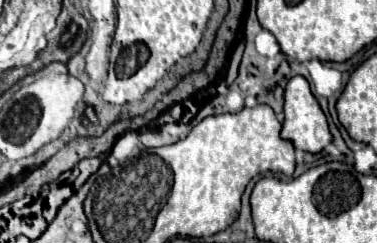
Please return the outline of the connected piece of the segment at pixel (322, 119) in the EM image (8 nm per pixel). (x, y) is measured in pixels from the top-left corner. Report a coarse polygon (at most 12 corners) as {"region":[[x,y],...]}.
{"region":[[303,76],[285,88],[283,138],[313,154],[333,140]]}

